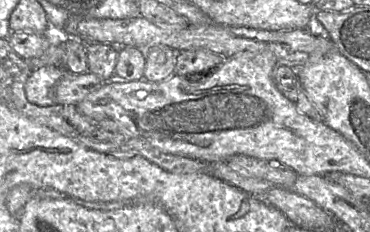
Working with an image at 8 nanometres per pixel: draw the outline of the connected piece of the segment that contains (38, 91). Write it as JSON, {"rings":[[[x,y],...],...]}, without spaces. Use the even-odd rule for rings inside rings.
{"rings":[[[62,65],[33,69],[25,83],[28,101],[39,106],[55,105],[55,85],[65,71]]]}

